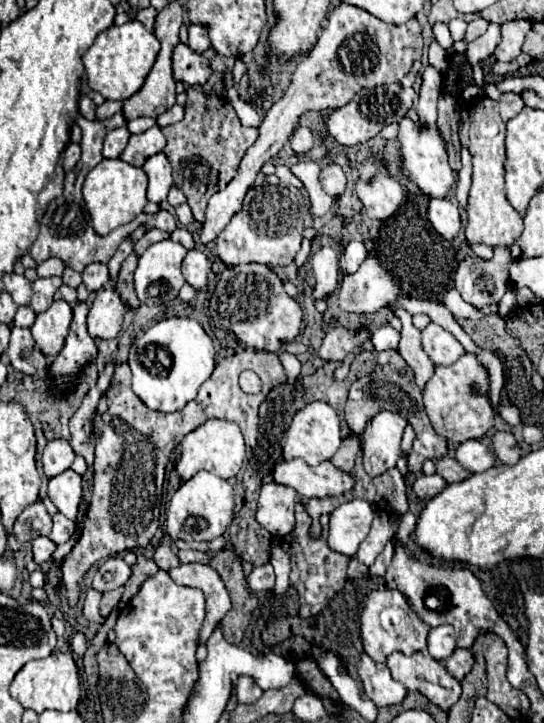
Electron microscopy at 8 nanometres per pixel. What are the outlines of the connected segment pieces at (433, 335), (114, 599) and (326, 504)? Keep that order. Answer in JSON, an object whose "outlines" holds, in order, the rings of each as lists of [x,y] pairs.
{"outlines":[[[[430,323],[422,331],[422,347],[436,365],[444,365],[444,367],[452,365],[466,353],[454,335],[450,335],[440,325],[434,323]]],[[[118,587],[118,589],[112,589],[112,591],[108,591],[108,593],[104,593],[102,595],[102,603],[100,603],[100,615],[102,617],[108,617],[110,615],[110,611],[118,605],[118,601],[120,601],[120,597],[122,597],[122,587]]],[[[308,499],[304,503],[304,509],[312,519],[318,519],[322,513],[332,513],[332,501],[322,501],[322,499]]]]}

